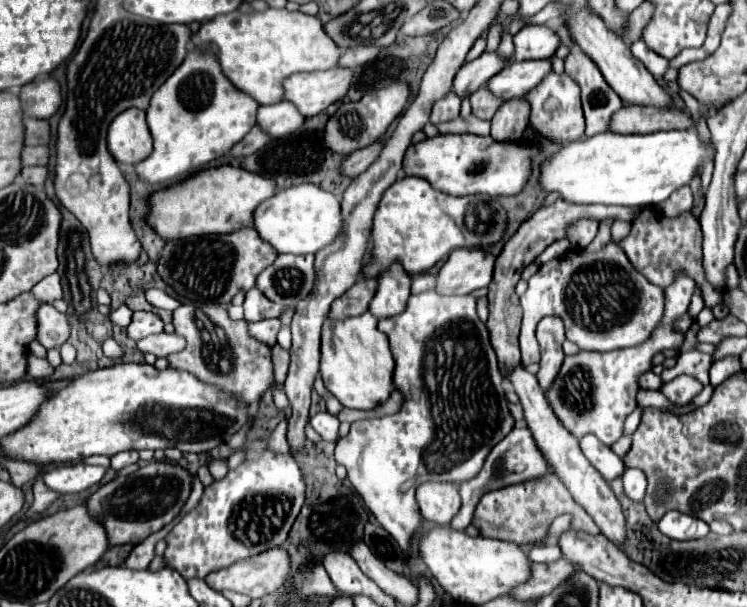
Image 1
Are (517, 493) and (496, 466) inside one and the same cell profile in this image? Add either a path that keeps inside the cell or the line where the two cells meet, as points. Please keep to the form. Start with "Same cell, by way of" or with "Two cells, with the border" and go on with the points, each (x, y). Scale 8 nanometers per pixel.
Two cells, with the border (471, 524), (476, 506), (484, 494), (551, 473)

